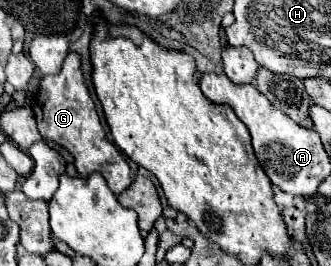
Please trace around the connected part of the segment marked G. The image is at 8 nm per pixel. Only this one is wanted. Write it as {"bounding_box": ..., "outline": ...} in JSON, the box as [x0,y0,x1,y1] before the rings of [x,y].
{"bounding_box":[33,52,131,194],"outline":[[[69,52],[63,68],[55,76],[45,76],[39,86],[39,94],[33,102],[33,114],[37,118],[39,132],[45,140],[53,140],[63,146],[73,158],[79,176],[89,176],[91,172],[101,172],[109,190],[113,194],[121,194],[131,184],[131,170],[127,160],[119,154],[119,150],[107,140],[105,130],[99,122],[99,114],[95,102],[87,90],[83,72],[81,72],[81,56],[77,52]]]}

